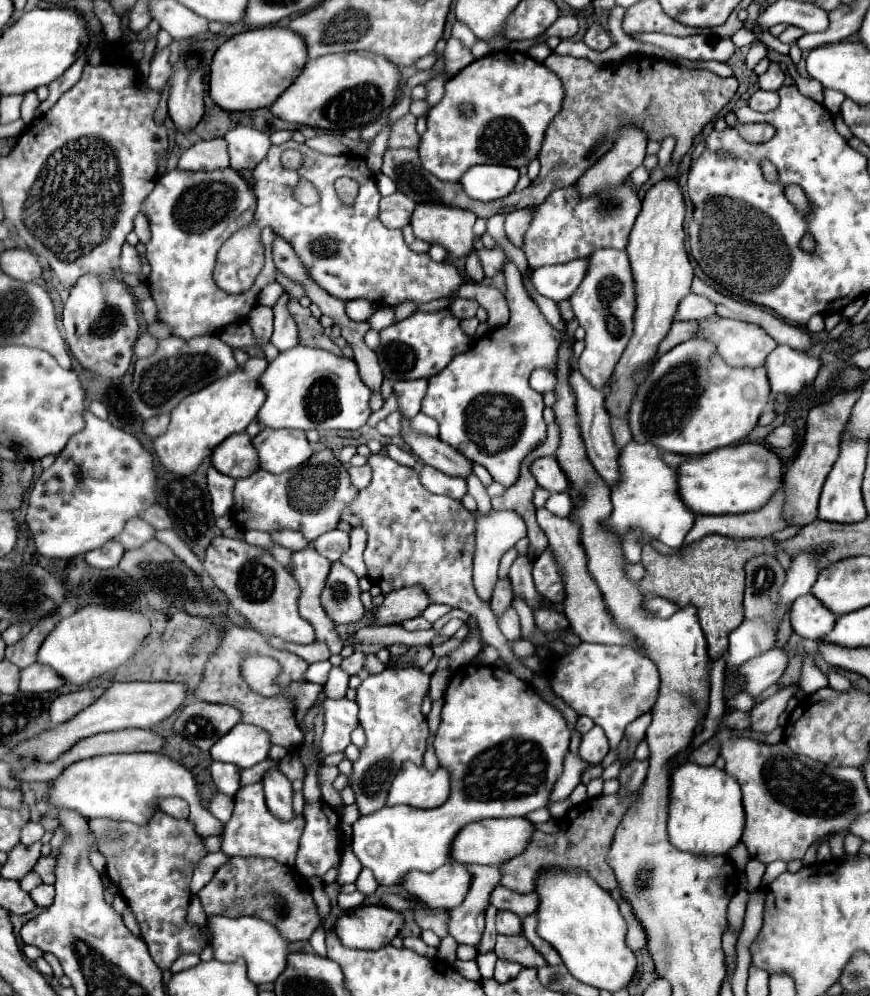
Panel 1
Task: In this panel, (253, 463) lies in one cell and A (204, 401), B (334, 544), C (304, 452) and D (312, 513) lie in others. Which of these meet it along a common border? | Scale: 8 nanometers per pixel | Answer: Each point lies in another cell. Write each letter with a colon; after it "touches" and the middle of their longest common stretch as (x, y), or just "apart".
A: touches (225, 439)
B: apart
C: touches (257, 453)
D: touches (248, 475)

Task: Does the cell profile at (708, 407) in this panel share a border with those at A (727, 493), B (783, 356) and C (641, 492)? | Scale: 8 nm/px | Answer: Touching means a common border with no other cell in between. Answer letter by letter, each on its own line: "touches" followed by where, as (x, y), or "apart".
A: touches (713, 450)
B: touches (768, 380)
C: touches (650, 444)

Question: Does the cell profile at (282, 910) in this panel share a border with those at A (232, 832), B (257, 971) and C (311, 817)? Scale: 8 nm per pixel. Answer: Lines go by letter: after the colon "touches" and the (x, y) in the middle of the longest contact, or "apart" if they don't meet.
A: touches (263, 857)
B: touches (257, 917)
C: touches (298, 873)

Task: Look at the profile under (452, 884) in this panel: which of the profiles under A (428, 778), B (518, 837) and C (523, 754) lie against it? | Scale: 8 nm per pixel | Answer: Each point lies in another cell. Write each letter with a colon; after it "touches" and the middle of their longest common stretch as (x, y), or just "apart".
A: apart
B: touches (459, 862)
C: touches (424, 871)

